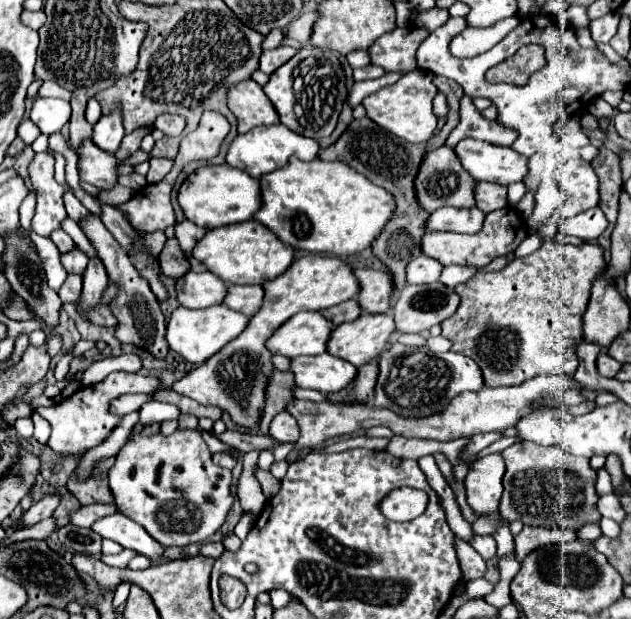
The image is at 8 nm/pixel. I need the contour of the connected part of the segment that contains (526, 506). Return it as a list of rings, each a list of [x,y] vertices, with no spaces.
[[[519,440],[501,452],[505,460],[503,496],[499,512],[505,520],[519,520],[525,526],[581,530],[585,524],[599,524],[597,512],[597,472],[589,466],[589,458],[573,456],[559,446],[541,446]]]

